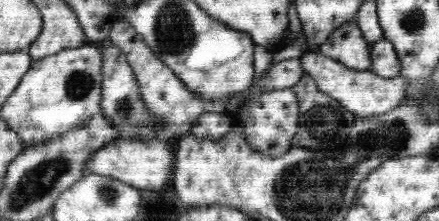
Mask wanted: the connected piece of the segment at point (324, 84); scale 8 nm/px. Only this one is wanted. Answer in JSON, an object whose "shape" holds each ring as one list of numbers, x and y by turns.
{"shape":[[313,50,304,53,299,59,302,62,305,75,314,78,318,89,338,100,358,118,372,117,376,114,389,112,398,107,407,94,407,89,405,89,407,88,407,79,405,77,383,78,371,70,354,71,323,53]]}

